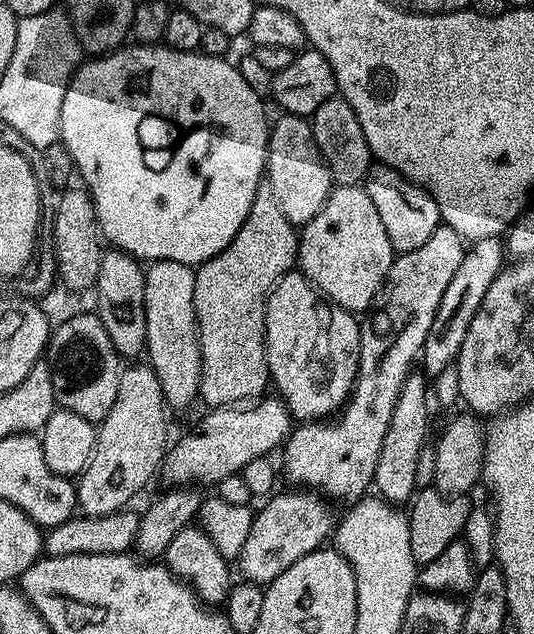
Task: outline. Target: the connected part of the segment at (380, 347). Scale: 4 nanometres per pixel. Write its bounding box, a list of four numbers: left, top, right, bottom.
[281,223,465,502]

